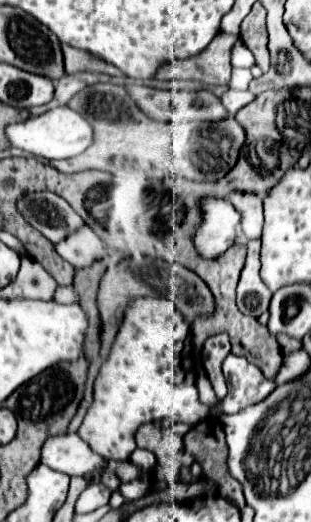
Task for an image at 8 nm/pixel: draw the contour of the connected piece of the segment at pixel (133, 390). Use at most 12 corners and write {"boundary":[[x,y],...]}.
{"boundary":[[133,298],[77,434],[127,460],[141,424],[195,426],[191,326]]}

